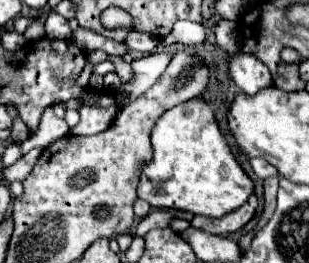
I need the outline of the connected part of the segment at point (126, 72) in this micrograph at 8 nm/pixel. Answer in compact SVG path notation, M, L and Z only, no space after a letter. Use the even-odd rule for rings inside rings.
M111 56L109 60L117 66L117 74L119 74L119 78L121 78L121 82L123 82L123 84L133 80L133 68L131 68L131 64L123 62L119 56Z

